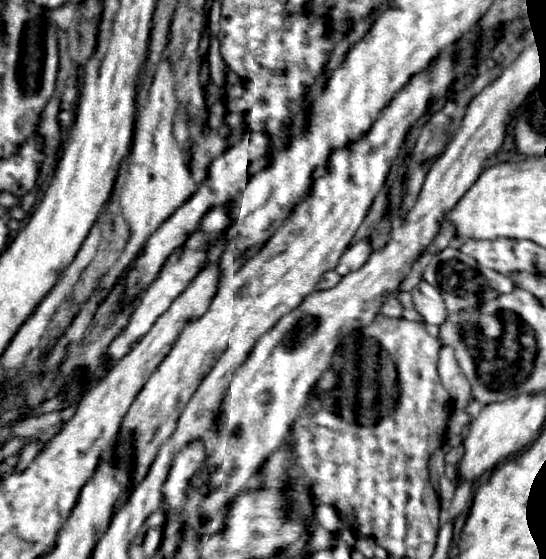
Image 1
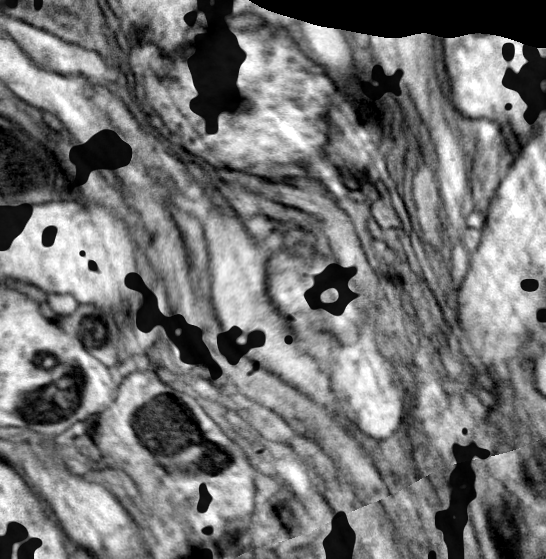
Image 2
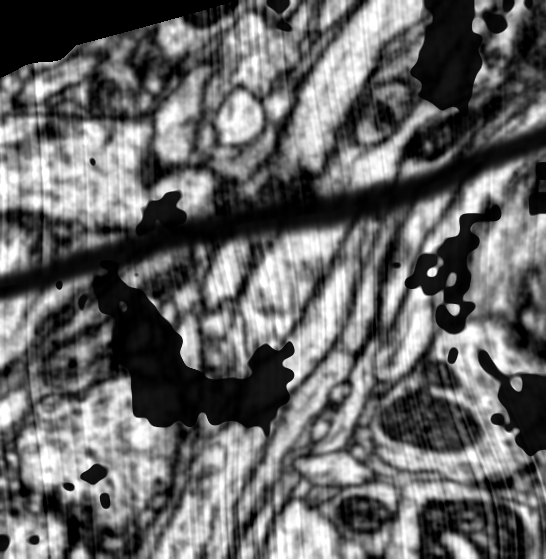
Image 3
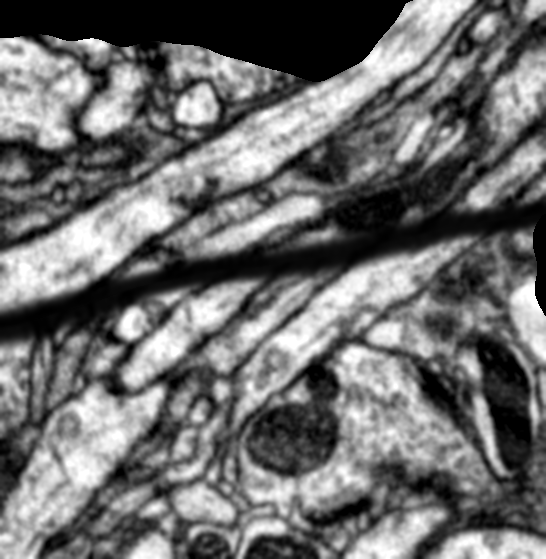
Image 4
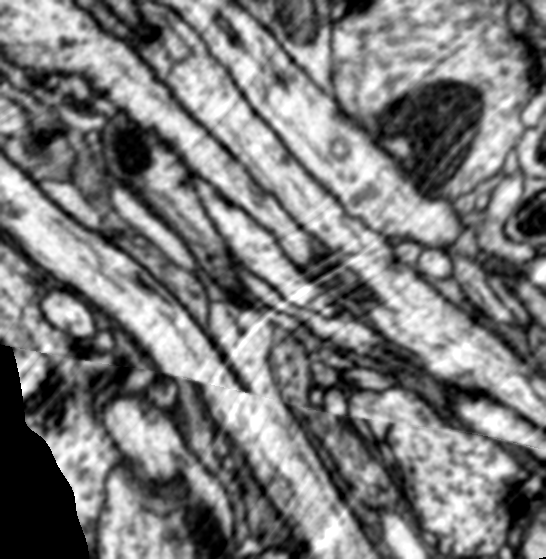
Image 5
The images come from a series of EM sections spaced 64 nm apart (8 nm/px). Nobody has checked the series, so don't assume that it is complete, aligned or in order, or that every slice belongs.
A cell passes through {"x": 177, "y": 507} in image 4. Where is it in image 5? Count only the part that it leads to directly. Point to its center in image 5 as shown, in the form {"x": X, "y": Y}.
{"x": 503, "y": 196}

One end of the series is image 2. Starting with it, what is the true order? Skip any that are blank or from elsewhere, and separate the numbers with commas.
2, 3, 4, 5, 1

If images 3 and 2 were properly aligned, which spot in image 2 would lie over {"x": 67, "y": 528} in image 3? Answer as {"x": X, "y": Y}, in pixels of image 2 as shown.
{"x": 167, "y": 52}

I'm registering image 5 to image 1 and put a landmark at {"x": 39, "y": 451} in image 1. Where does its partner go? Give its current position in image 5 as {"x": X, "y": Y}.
{"x": 89, "y": 96}

